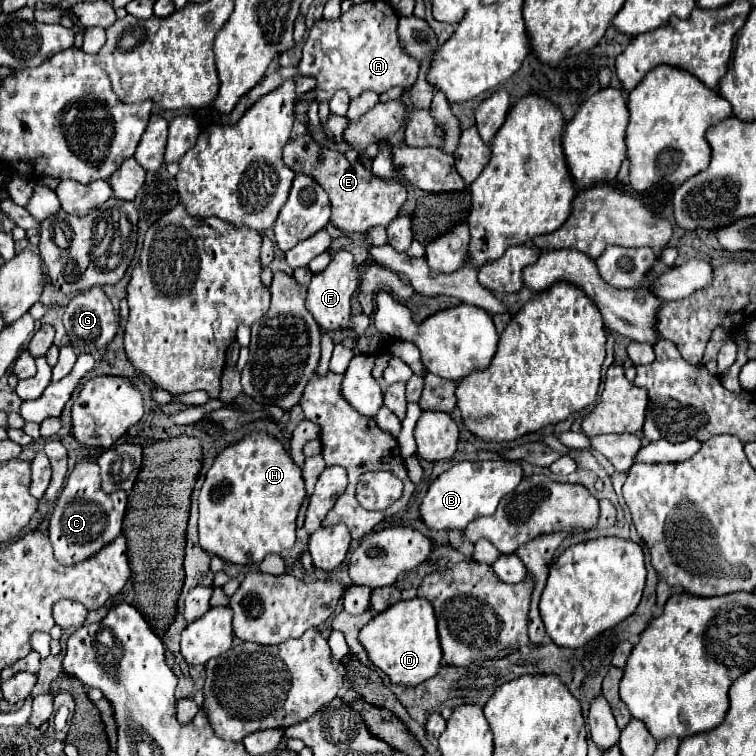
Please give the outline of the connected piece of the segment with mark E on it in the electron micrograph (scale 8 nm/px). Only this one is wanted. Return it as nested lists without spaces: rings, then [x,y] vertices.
[[[303,134],[291,140],[283,148],[283,158],[285,158],[285,164],[293,168],[297,174],[299,172],[307,174],[325,188],[333,206],[333,216],[331,216],[333,226],[351,234],[363,234],[375,226],[389,226],[389,222],[399,214],[407,198],[403,184],[375,178],[373,172],[367,170],[361,162],[349,162],[345,154],[321,148],[319,144],[313,142],[309,134]]]

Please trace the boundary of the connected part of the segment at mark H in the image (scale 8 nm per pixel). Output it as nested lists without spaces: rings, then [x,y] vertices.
[[[251,432],[215,456],[199,494],[199,546],[233,564],[261,564],[267,554],[281,554],[295,544],[295,520],[305,498],[299,466],[283,444],[267,432]]]

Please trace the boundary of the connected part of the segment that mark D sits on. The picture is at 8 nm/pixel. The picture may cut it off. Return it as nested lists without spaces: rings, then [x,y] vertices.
[[[425,598],[401,600],[389,606],[389,610],[377,614],[369,624],[363,626],[359,640],[367,648],[371,662],[383,670],[393,684],[415,686],[435,676],[441,668],[443,650],[439,644],[437,620],[433,606]]]

